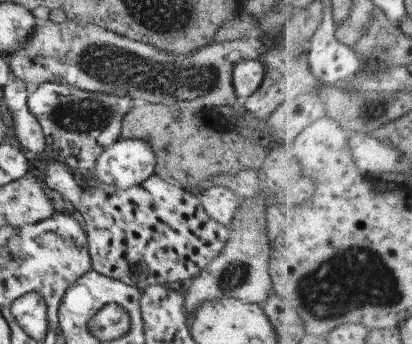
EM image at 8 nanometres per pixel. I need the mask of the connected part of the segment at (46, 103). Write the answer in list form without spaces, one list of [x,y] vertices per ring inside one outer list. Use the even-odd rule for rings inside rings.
[[[43,83],[28,98],[28,109],[43,130],[49,156],[57,158],[71,170],[89,172],[101,153],[121,140],[125,115],[135,108],[129,95],[82,91],[63,83]]]

